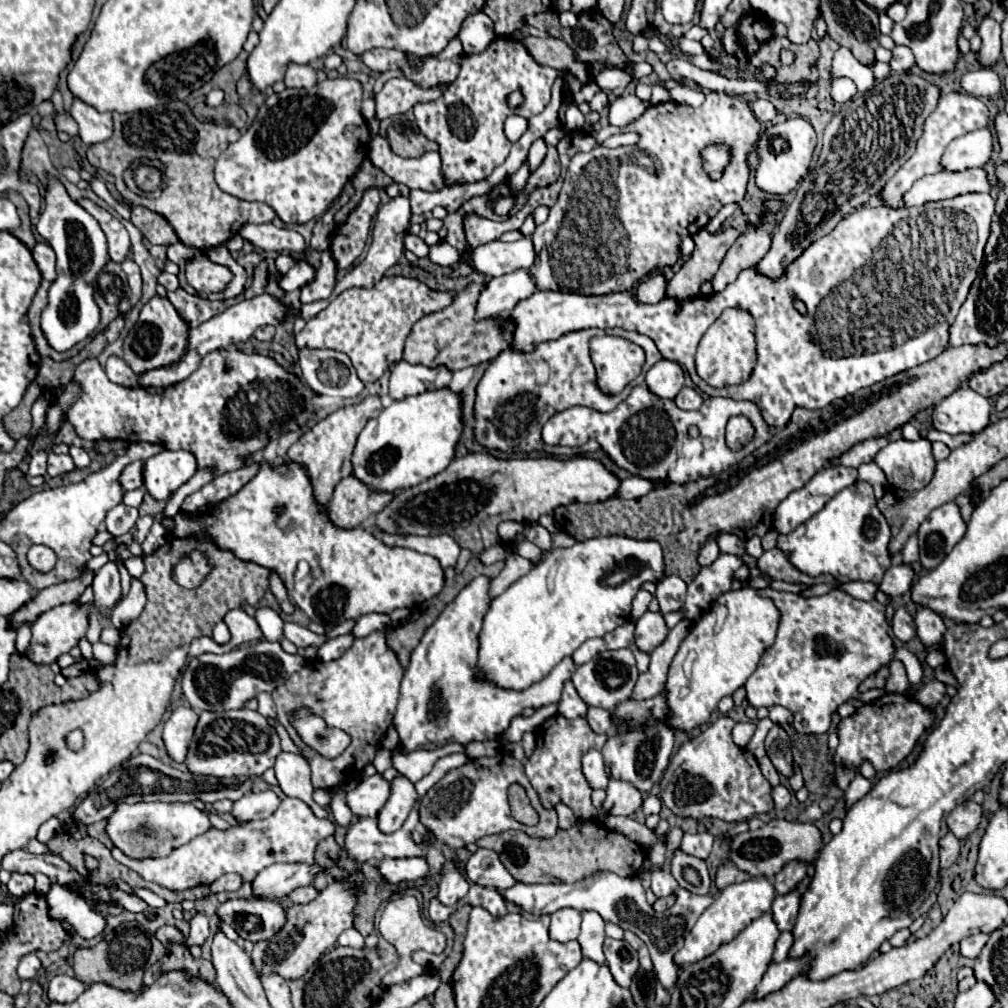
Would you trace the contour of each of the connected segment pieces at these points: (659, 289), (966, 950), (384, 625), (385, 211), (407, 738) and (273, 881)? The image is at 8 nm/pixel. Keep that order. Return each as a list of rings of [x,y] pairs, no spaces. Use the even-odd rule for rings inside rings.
[[[656,273],[656,275],[652,275],[652,277],[638,283],[636,297],[638,297],[640,303],[654,305],[654,303],[664,299],[664,289],[666,289],[666,279],[664,279],[664,275]]]
[[[978,933],[978,935],[972,935],[972,937],[964,939],[964,941],[960,943],[960,955],[970,957],[970,959],[978,957],[978,953],[982,951],[986,939],[988,939],[988,935],[984,935],[984,933]]]
[[[368,613],[364,617],[358,619],[356,623],[356,629],[352,631],[352,635],[356,637],[366,637],[370,635],[372,631],[386,631],[390,629],[390,617],[388,615],[382,615],[382,613]]]
[[[396,197],[396,199],[388,201],[386,205],[382,205],[382,207],[378,209],[378,215],[376,215],[376,221],[374,221],[372,245],[370,245],[370,249],[368,249],[368,255],[364,257],[362,263],[358,263],[358,265],[364,265],[366,271],[360,269],[360,271],[352,271],[352,273],[348,273],[346,277],[342,277],[342,279],[336,283],[336,287],[334,287],[334,291],[332,291],[332,295],[330,295],[328,299],[302,305],[302,317],[304,317],[306,321],[310,321],[310,319],[312,319],[314,315],[318,315],[324,307],[328,307],[344,289],[348,289],[348,287],[352,287],[352,285],[366,285],[366,287],[376,285],[376,281],[382,279],[384,271],[386,271],[388,267],[392,267],[392,265],[398,263],[398,259],[400,259],[400,255],[402,255],[402,249],[404,249],[404,237],[406,237],[408,227],[410,227],[410,217],[412,217],[412,213],[410,213],[410,199],[408,199],[408,197]]]
[[[476,577],[466,585],[458,597],[446,605],[444,613],[440,613],[434,625],[420,639],[420,645],[412,651],[400,687],[400,703],[392,719],[392,725],[400,735],[402,753],[416,751],[424,745],[446,745],[450,741],[466,745],[472,741],[498,739],[522,709],[540,709],[558,703],[564,681],[572,677],[576,667],[574,661],[566,657],[548,677],[526,691],[506,691],[478,679],[478,633],[490,605],[488,585],[488,577]]]
[[[270,865],[262,869],[252,881],[250,899],[278,899],[290,895],[294,889],[312,883],[312,869],[308,865]]]

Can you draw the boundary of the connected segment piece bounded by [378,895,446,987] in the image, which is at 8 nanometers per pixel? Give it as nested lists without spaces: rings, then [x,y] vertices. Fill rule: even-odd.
[[[404,895],[404,897],[398,897],[398,899],[390,901],[390,903],[386,905],[384,913],[382,913],[382,919],[380,919],[378,929],[380,929],[380,935],[382,935],[386,941],[390,941],[390,943],[396,947],[398,955],[400,955],[400,963],[398,963],[392,971],[388,971],[388,973],[382,977],[382,985],[384,985],[384,987],[396,985],[396,983],[400,983],[400,981],[408,981],[408,979],[412,979],[412,977],[424,973],[424,969],[422,969],[418,963],[414,963],[414,959],[412,959],[412,953],[414,953],[416,949],[424,949],[424,951],[428,951],[428,953],[442,953],[444,947],[446,947],[446,937],[444,937],[444,933],[440,933],[440,931],[436,931],[436,929],[424,925],[424,921],[422,921],[422,917],[420,917],[418,901],[416,901],[416,897],[412,897],[412,895]]]

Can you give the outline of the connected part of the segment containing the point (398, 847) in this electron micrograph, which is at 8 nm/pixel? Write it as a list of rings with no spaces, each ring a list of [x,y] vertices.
[[[412,809],[400,831],[384,835],[380,833],[376,819],[362,817],[348,829],[344,849],[356,861],[380,861],[386,857],[424,857],[424,851],[412,839],[416,823],[416,809]]]

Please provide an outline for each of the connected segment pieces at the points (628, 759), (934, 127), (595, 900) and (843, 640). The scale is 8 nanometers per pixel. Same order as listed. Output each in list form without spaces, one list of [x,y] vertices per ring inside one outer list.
[[[658,693],[652,699],[646,701],[634,701],[628,699],[624,703],[620,703],[614,711],[616,721],[618,719],[632,719],[632,723],[646,723],[646,729],[632,729],[624,735],[620,733],[612,733],[610,739],[606,741],[602,755],[604,755],[604,763],[610,765],[610,777],[612,779],[622,779],[628,781],[630,785],[634,785],[642,795],[648,795],[650,789],[660,781],[664,769],[668,767],[668,759],[674,747],[674,731],[668,729],[668,725],[664,723],[668,715],[668,707],[664,701],[664,693]]]
[[[948,93],[948,95],[942,95],[940,101],[938,101],[936,111],[926,119],[924,133],[922,133],[922,137],[918,141],[916,153],[898,169],[898,173],[882,189],[882,195],[884,195],[886,205],[888,207],[900,207],[900,197],[912,187],[912,183],[916,179],[920,179],[922,175],[928,175],[928,173],[942,171],[940,169],[940,157],[944,153],[944,147],[952,139],[956,139],[960,135],[966,135],[970,131],[976,131],[976,129],[986,127],[988,119],[990,119],[988,117],[988,109],[986,109],[986,105],[978,97],[972,97],[972,95],[966,95],[966,93]]]
[[[612,871],[594,873],[592,877],[588,877],[584,881],[576,881],[572,885],[566,885],[566,883],[548,883],[548,885],[516,883],[508,889],[502,889],[500,895],[506,901],[522,907],[526,913],[532,913],[536,917],[552,915],[558,909],[572,907],[578,911],[596,911],[596,913],[600,913],[600,917],[604,921],[614,923],[614,925],[622,927],[624,931],[632,931],[636,937],[640,937],[646,943],[652,963],[654,963],[654,969],[656,969],[656,977],[664,989],[670,989],[678,977],[678,969],[676,969],[672,957],[676,955],[676,951],[684,943],[684,937],[690,933],[690,929],[694,927],[694,923],[698,921],[702,911],[714,901],[712,895],[694,895],[686,889],[678,889],[676,903],[670,909],[666,909],[666,913],[658,915],[646,903],[646,895],[642,891],[642,883],[638,877],[620,877]]]
[[[770,587],[760,589],[758,593],[768,595],[774,601],[774,605],[780,611],[780,623],[778,623],[774,645],[764,651],[756,671],[748,677],[744,685],[748,693],[748,701],[756,709],[772,707],[772,705],[782,705],[790,709],[794,713],[794,729],[798,733],[806,733],[806,735],[826,733],[832,725],[832,715],[836,713],[838,705],[850,699],[858,699],[860,697],[858,685],[866,677],[874,675],[880,667],[888,667],[890,661],[894,659],[896,649],[888,635],[890,625],[886,619],[886,609],[876,599],[860,601],[838,589],[832,589],[826,595],[810,597],[810,599],[804,599],[796,593],[780,593]]]

